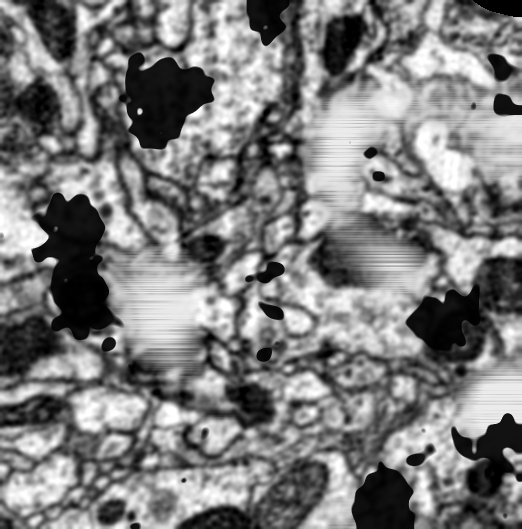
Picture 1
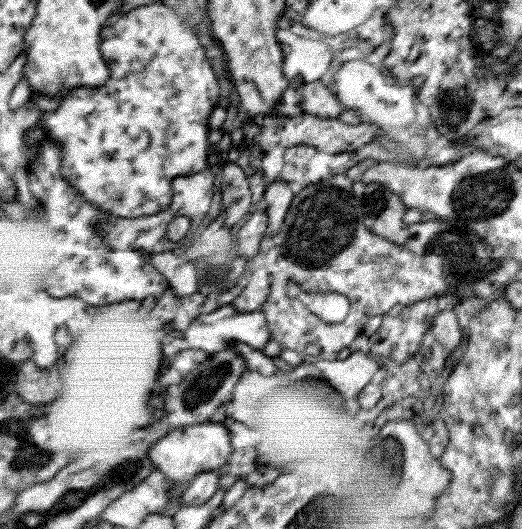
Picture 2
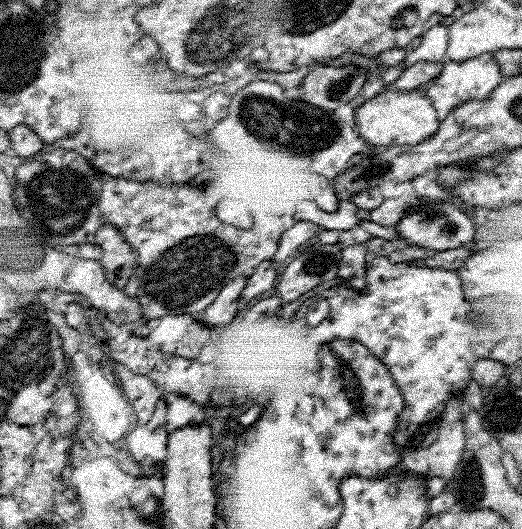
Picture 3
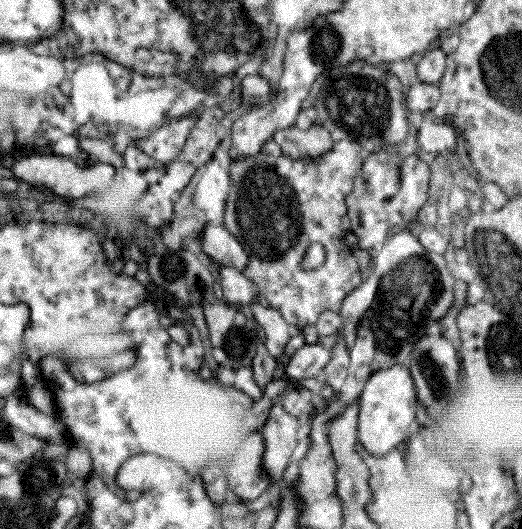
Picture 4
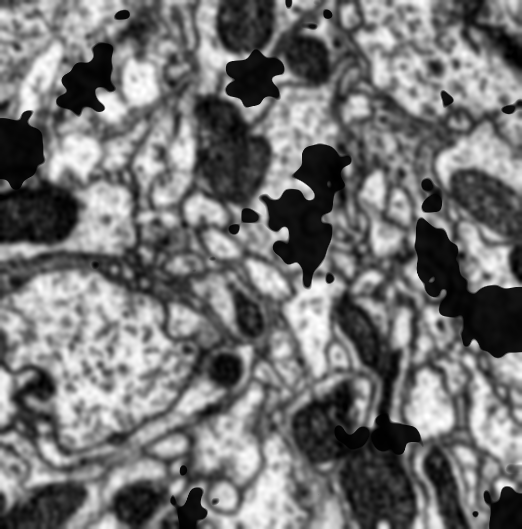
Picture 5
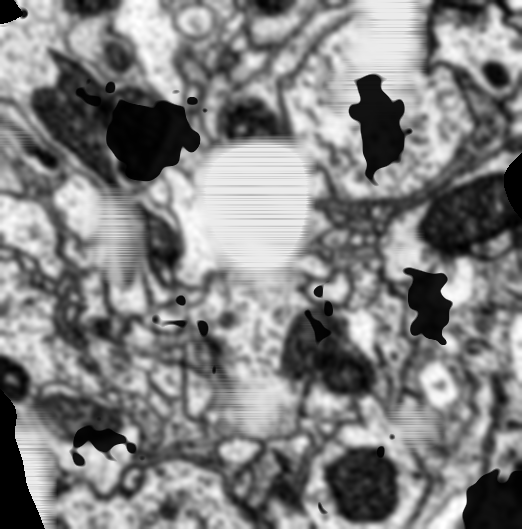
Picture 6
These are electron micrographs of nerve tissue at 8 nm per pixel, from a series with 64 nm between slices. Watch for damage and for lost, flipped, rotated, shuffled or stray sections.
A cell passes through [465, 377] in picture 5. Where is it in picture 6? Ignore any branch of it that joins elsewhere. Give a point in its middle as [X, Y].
[82, 255]

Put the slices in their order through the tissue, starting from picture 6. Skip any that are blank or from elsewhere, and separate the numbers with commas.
6, 5, 1, 2, 3, 4

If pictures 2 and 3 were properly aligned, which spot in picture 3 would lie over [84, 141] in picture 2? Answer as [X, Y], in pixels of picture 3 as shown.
[378, 430]

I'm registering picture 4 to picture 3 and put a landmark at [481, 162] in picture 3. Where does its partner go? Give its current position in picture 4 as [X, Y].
[323, 494]

